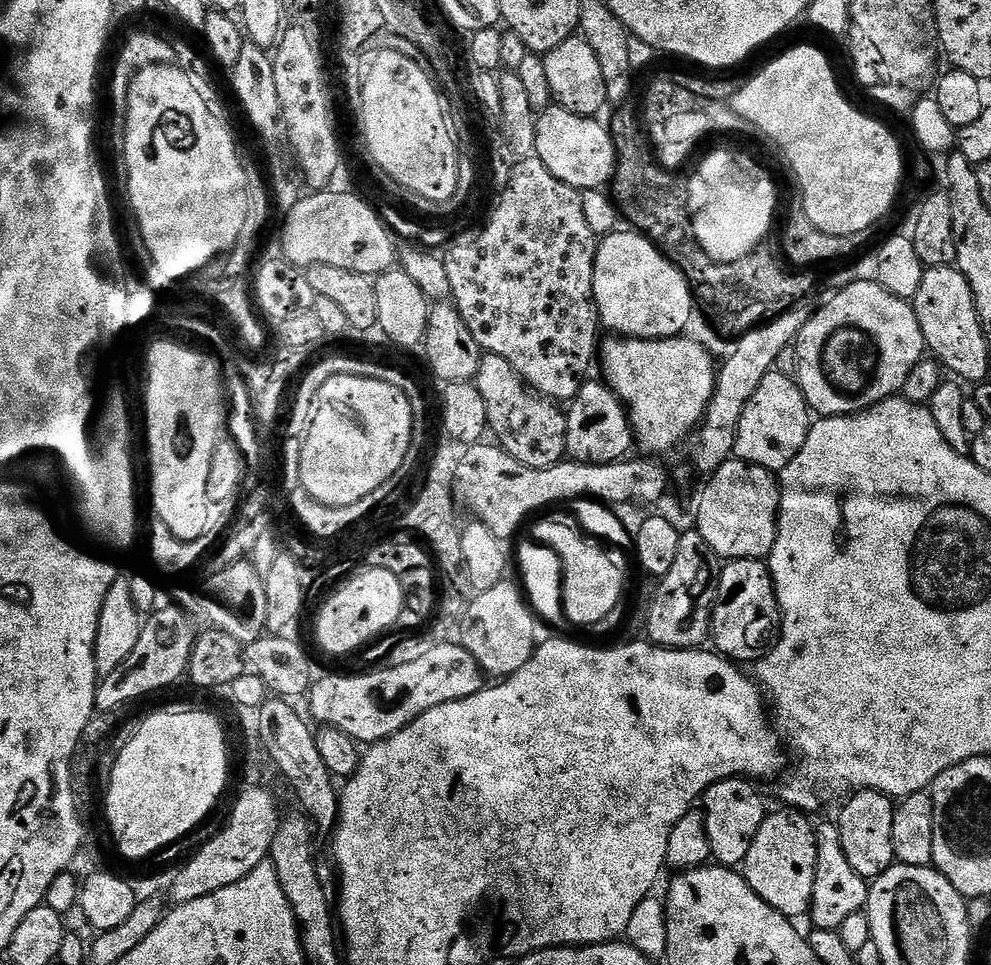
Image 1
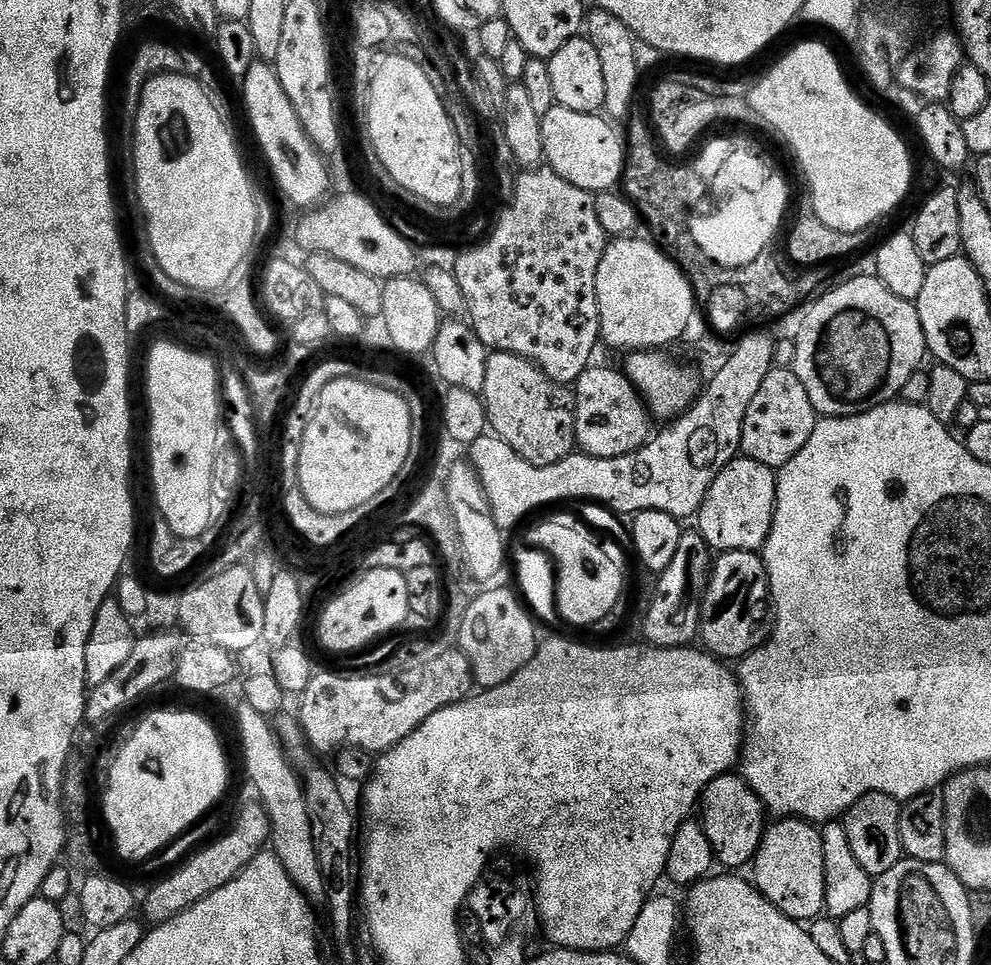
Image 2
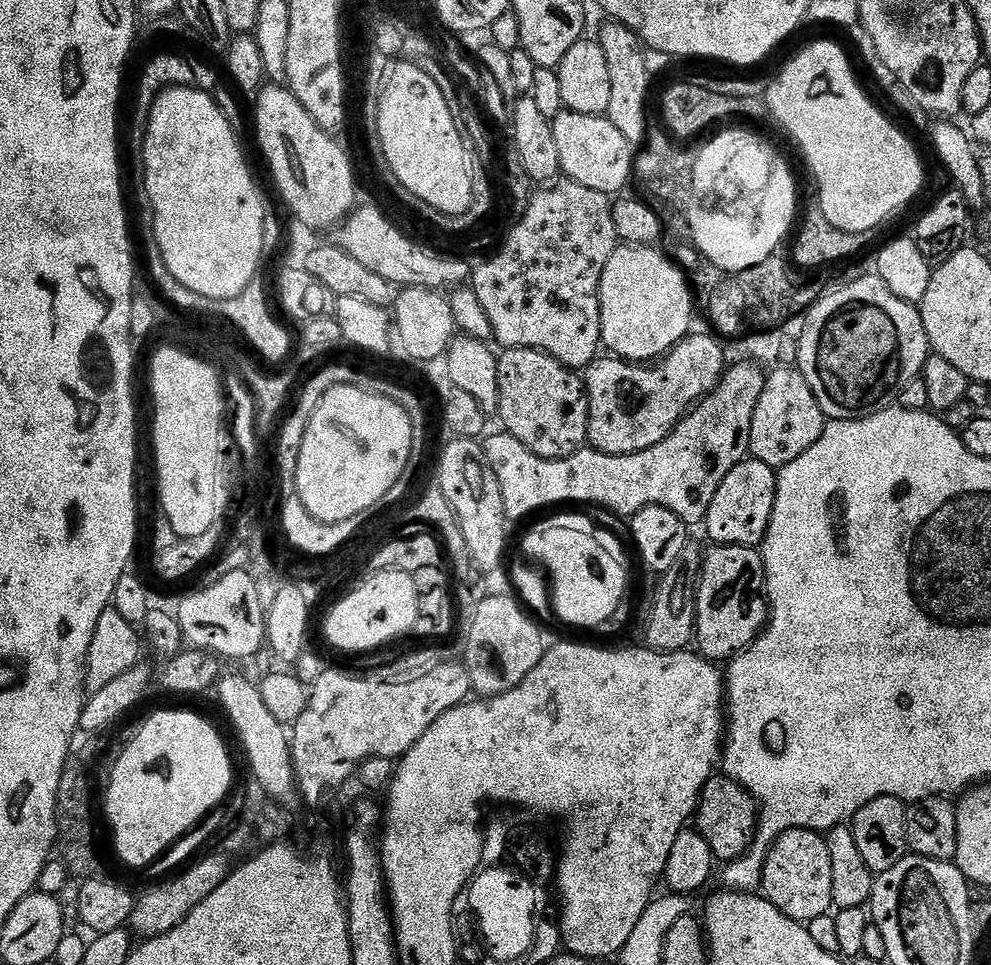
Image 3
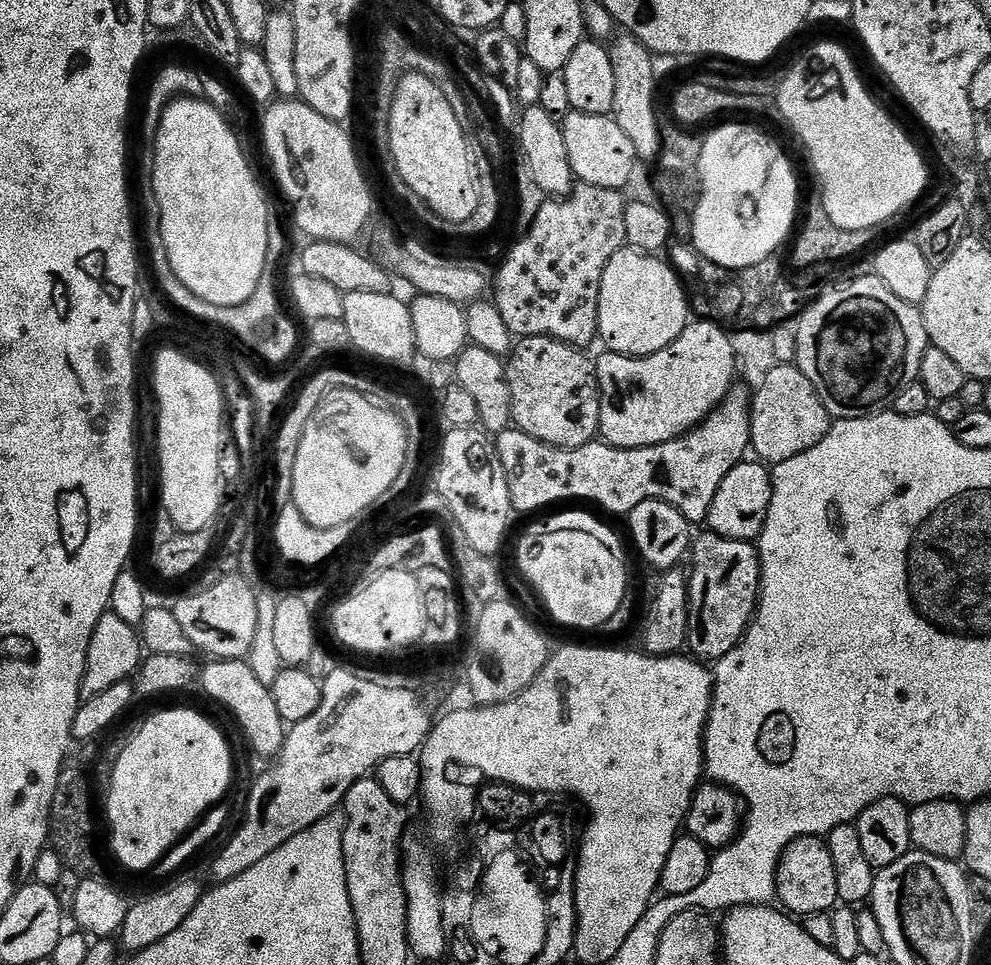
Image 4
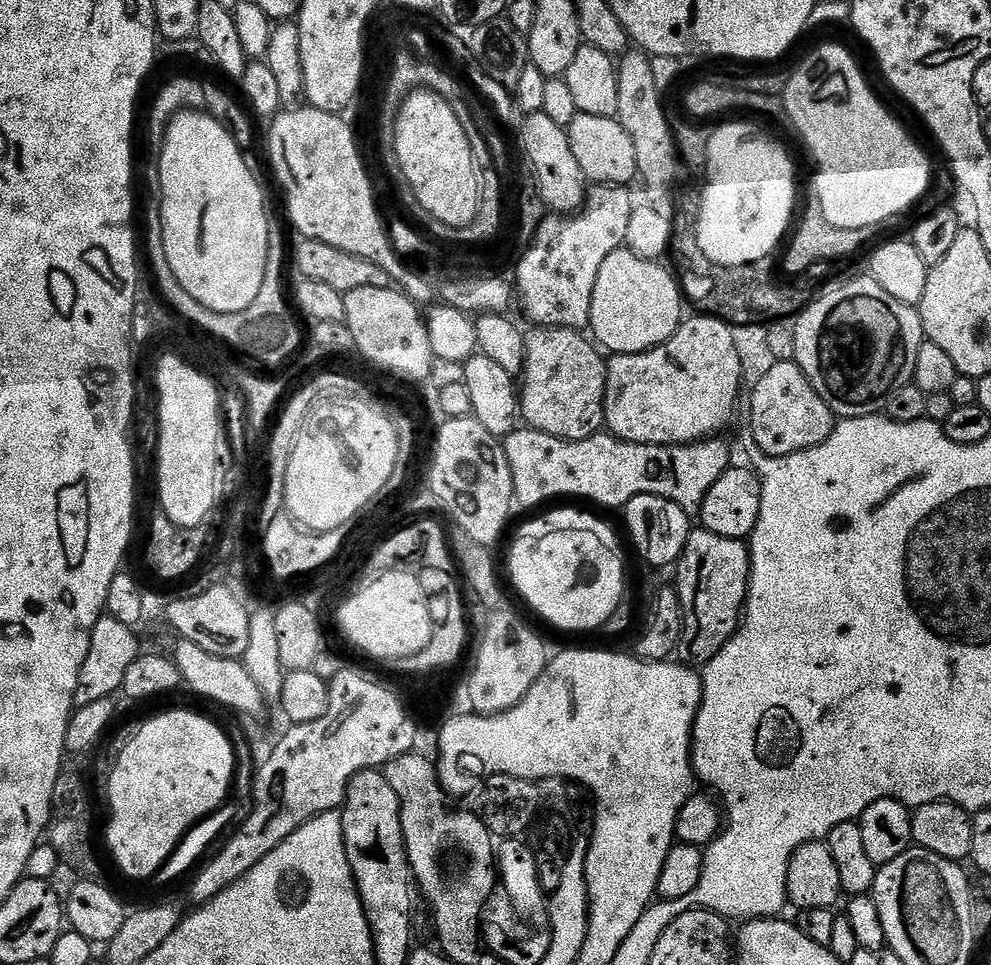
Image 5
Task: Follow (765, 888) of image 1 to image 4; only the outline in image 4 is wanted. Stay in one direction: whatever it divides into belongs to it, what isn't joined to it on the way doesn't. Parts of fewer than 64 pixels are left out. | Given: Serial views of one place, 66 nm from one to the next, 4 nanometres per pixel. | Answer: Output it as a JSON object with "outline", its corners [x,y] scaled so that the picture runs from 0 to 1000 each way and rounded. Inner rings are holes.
{"outline":[[[810,866],[791,882],[783,903],[783,933],[803,951],[839,946],[845,940],[846,909],[842,906],[842,889],[838,889],[835,874],[828,867]]]}

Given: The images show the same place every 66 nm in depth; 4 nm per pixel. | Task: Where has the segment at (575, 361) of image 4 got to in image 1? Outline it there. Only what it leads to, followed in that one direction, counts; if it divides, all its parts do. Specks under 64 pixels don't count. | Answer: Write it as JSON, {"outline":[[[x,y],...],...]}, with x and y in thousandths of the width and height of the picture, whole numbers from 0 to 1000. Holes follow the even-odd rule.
{"outline":[[[503,367],[485,368],[478,399],[490,419],[495,451],[501,451],[499,459],[513,468],[515,475],[527,479],[527,483],[552,489],[573,473],[573,432],[570,424],[564,418],[538,406],[525,393],[523,383],[511,375],[511,371],[503,371]]]}

